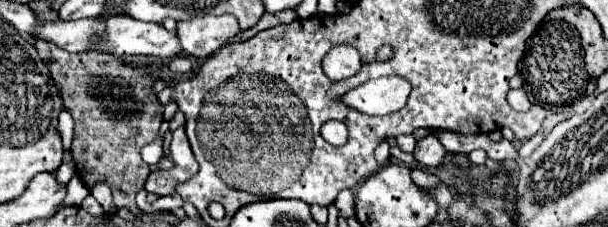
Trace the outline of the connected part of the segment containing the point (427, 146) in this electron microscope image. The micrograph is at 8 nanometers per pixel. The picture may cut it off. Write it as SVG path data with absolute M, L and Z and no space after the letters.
M433 134L417 140L417 146L413 150L413 158L423 166L439 166L443 162L445 154L447 154L447 150Z

